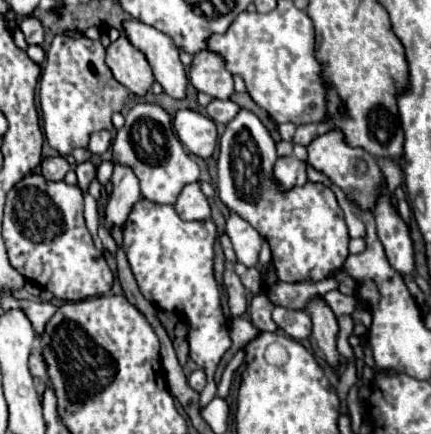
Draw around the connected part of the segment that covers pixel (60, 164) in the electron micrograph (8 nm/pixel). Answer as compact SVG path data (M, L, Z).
M59 155L59 157L47 157L41 163L43 177L49 181L63 181L65 173L69 171L69 163Z

